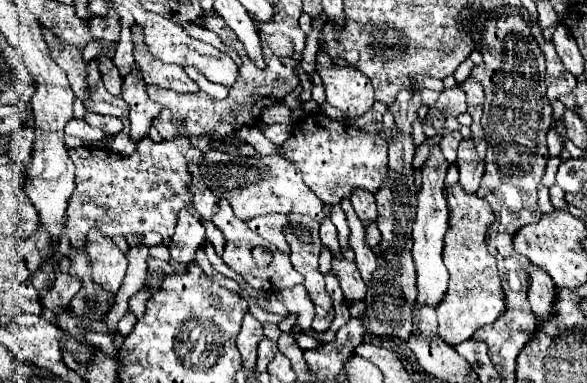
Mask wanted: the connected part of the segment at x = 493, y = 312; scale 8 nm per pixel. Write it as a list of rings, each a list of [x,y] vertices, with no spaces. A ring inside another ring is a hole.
[[[460,185],[448,189],[448,207],[450,207],[450,229],[444,237],[444,265],[450,271],[450,285],[444,301],[436,307],[438,313],[438,335],[450,345],[456,347],[464,339],[472,337],[482,325],[494,323],[500,315],[506,313],[506,295],[498,279],[496,259],[488,253],[484,237],[488,227],[494,223],[492,207],[478,195],[468,195]]]

